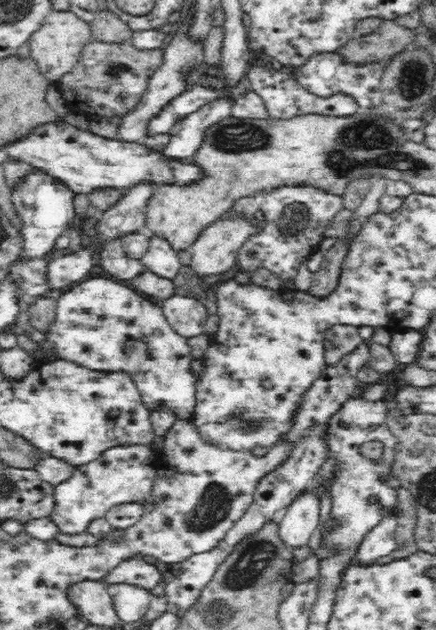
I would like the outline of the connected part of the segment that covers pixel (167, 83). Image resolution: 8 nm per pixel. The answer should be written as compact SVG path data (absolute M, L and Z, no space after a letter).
M188 17L187 19L185 20L185 25L181 26L177 35L170 41L170 43L168 44L168 46L164 47L164 58L165 58L165 61L157 68L157 71L155 71L155 73L149 78L149 81L148 81L148 88L146 89L146 92L140 97L140 100L138 101L138 103L130 110L130 113L128 115L125 115L123 116L121 119L120 119L120 123L119 123L119 129L117 129L117 137L116 139L121 141L121 142L127 142L127 143L133 143L133 144L143 144L144 141L152 135L152 133L150 132L150 126L153 125L153 121L155 121L157 119L157 117L161 117L161 112L167 107L167 105L169 105L169 103L171 103L171 101L173 101L180 93L183 93L186 89L185 89L185 78L183 78L183 71L185 71L185 69L187 69L187 67L191 67L191 65L197 65L197 63L201 63L201 61L203 60L204 58L204 55L203 55L203 46L199 45L199 44L193 44L193 42L189 42L189 38L187 38L187 34L185 34L187 32L187 23L186 21L188 20Z

